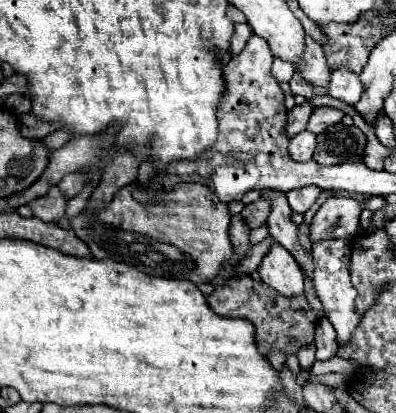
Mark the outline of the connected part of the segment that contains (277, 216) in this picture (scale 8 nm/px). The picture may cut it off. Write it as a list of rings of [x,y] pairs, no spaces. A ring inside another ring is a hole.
[[[261,190],[261,196],[267,198],[271,202],[271,214],[267,218],[269,224],[269,234],[281,244],[285,246],[293,258],[301,264],[301,268],[305,268],[305,272],[311,276],[313,272],[313,258],[307,254],[307,250],[299,244],[297,240],[297,226],[291,222],[291,208],[287,204],[287,198],[283,192],[279,190]]]

